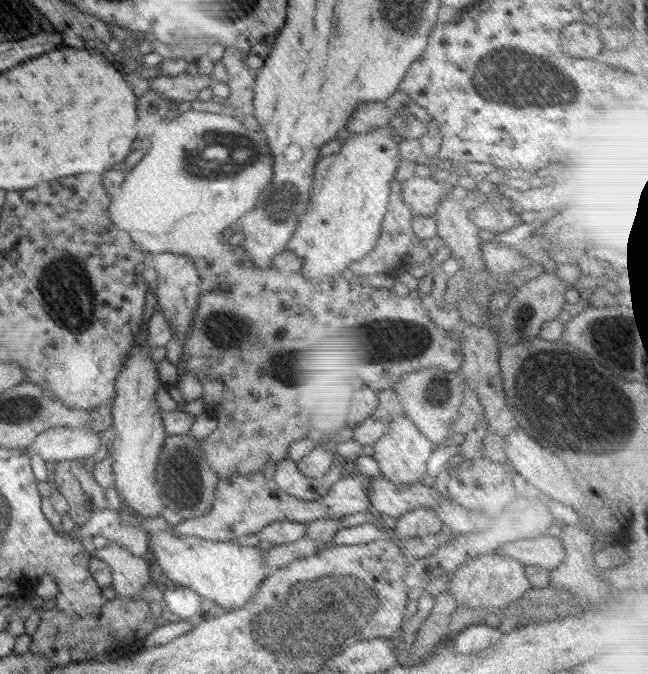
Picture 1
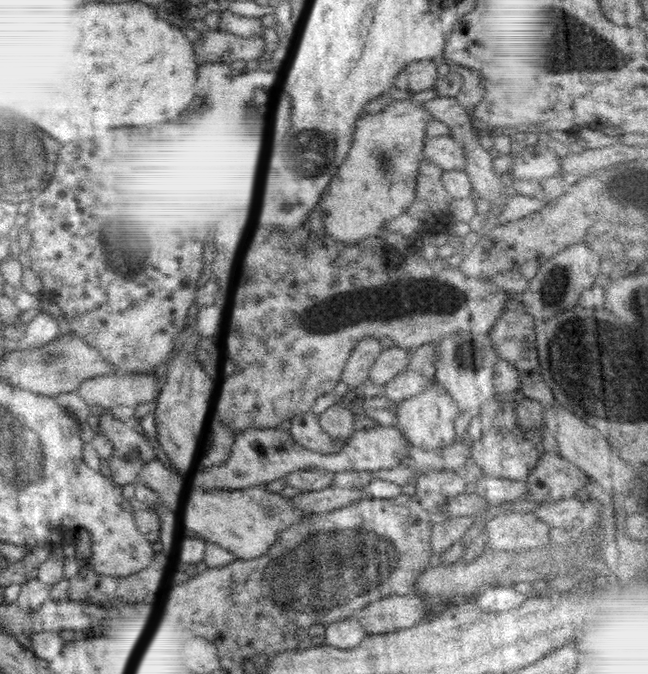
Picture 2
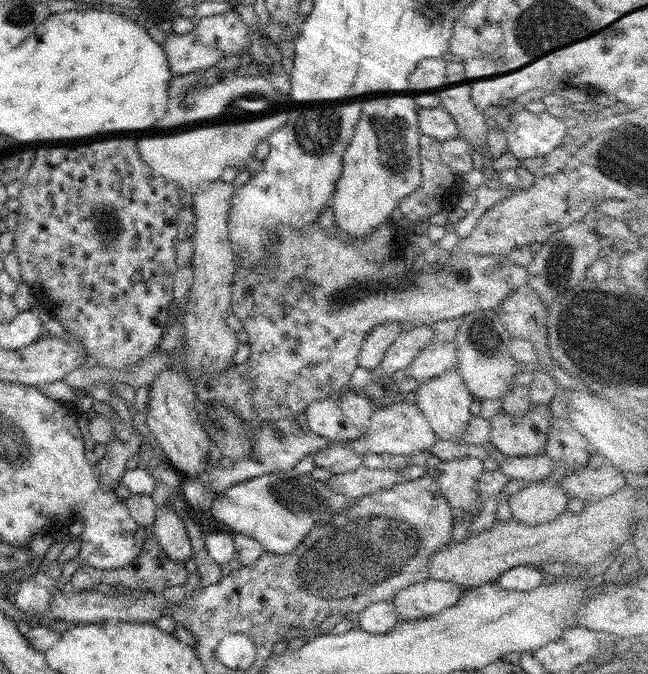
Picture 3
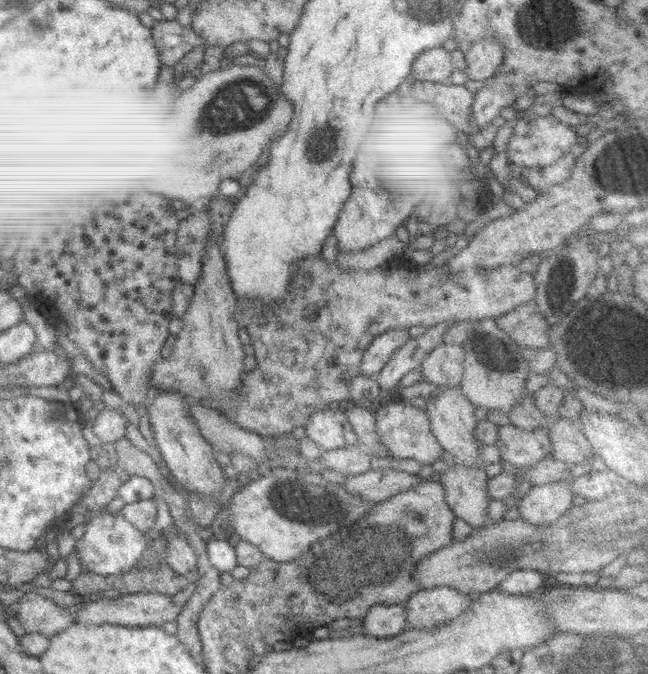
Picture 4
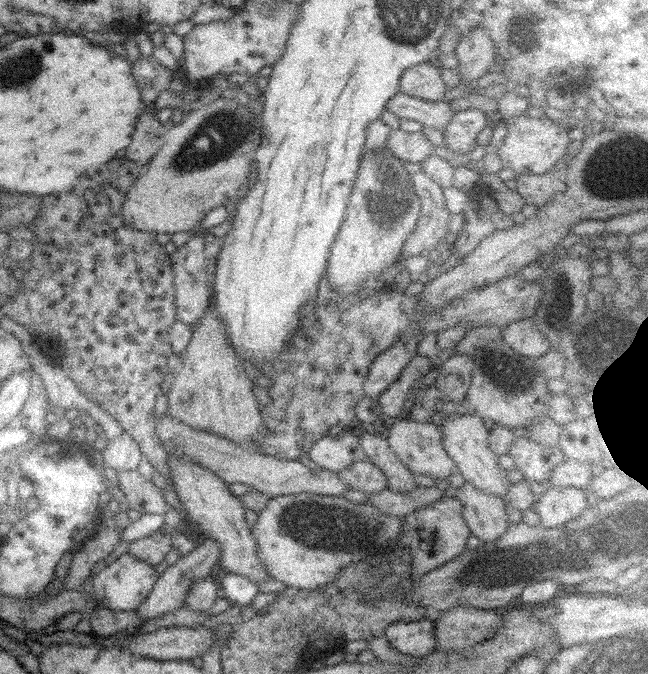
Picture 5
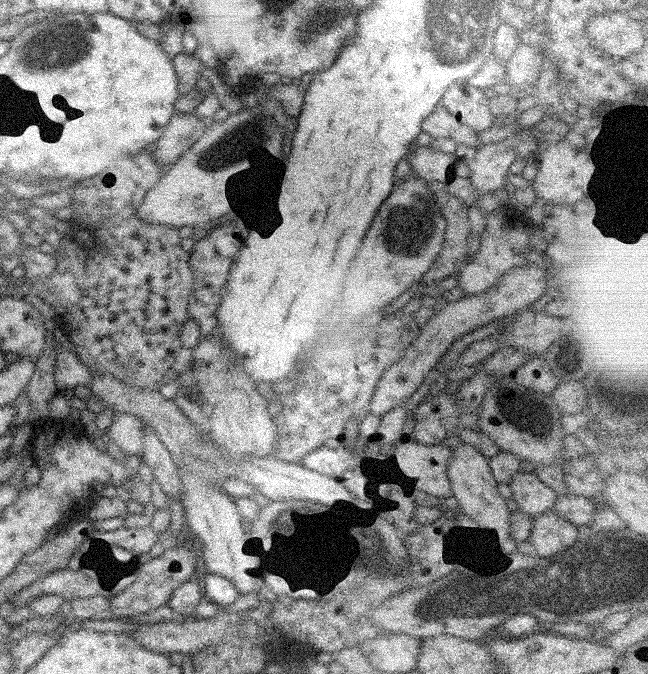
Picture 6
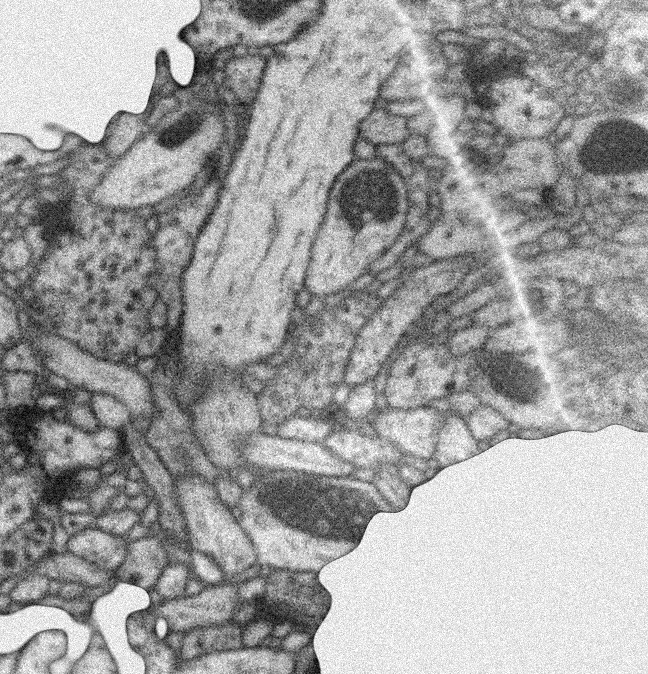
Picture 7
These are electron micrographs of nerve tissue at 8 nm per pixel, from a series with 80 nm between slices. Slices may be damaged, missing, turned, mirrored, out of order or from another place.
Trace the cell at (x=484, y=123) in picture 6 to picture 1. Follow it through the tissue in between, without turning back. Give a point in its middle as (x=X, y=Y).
(x=367, y=116)

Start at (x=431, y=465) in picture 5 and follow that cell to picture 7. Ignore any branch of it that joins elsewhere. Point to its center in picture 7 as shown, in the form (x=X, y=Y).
(x=412, y=432)

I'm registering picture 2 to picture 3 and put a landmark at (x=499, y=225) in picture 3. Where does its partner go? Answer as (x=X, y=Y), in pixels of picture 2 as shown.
(x=494, y=251)

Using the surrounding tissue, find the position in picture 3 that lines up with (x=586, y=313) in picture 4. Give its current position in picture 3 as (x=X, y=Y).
(x=584, y=304)

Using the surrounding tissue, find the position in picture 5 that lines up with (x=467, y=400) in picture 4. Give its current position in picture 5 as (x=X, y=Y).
(x=473, y=413)

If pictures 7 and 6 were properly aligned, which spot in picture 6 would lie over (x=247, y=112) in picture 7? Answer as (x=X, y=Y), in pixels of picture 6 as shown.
(x=286, y=140)

